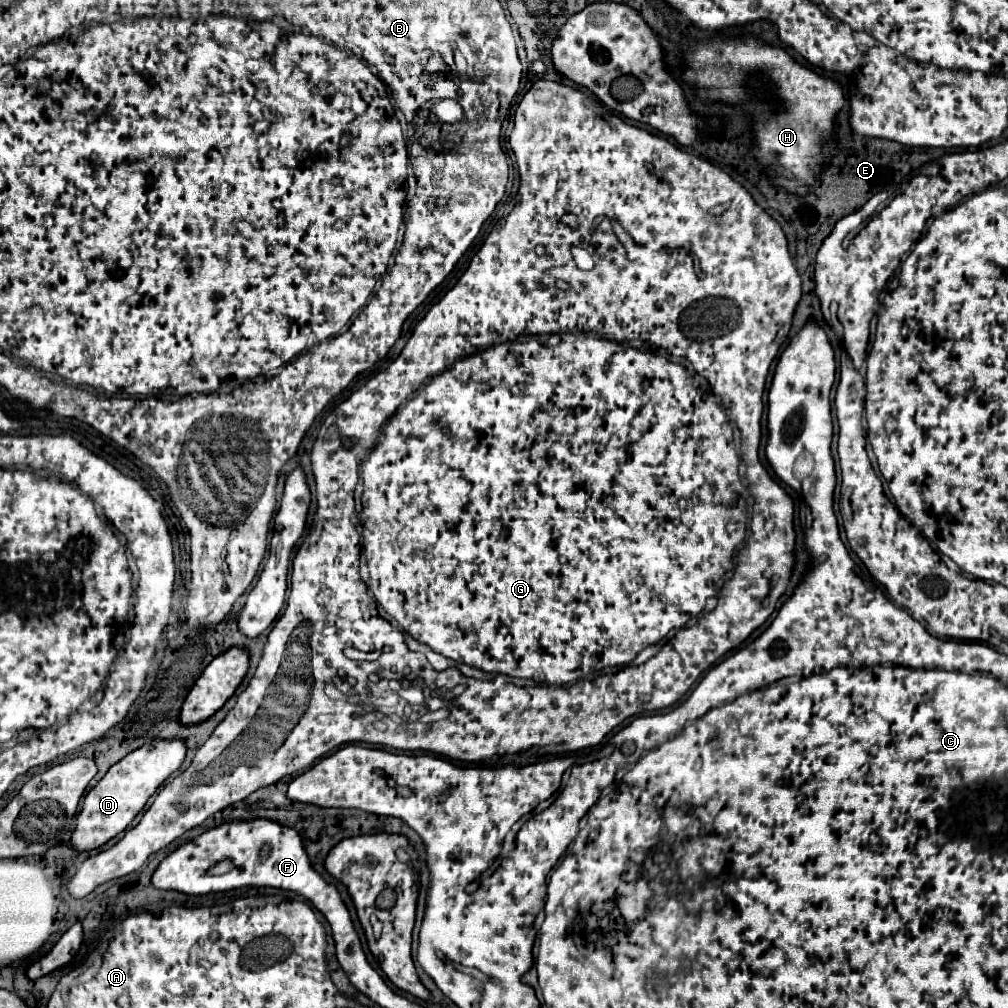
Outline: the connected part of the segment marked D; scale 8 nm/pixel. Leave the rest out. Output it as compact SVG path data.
M169 739L169 741L157 741L155 745L143 745L129 755L125 755L121 761L117 761L107 775L85 795L85 803L81 813L75 821L75 831L71 837L71 845L77 851L89 851L95 847L101 847L121 831L137 817L137 813L145 807L147 799L165 783L167 777L171 777L181 763L185 761L187 745L181 739Z

